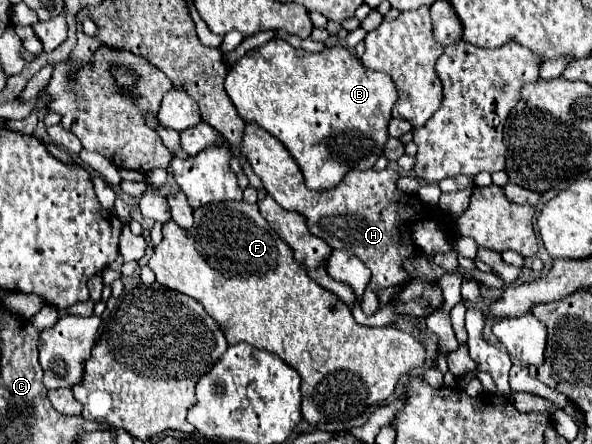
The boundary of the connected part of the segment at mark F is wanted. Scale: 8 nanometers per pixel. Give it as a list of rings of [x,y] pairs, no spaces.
[[[244,201],[210,203],[194,211],[194,225],[190,231],[168,221],[162,227],[162,233],[164,239],[148,261],[156,281],[196,299],[208,315],[218,321],[230,345],[246,341],[256,349],[278,355],[284,363],[294,367],[302,377],[302,415],[308,423],[350,421],[370,405],[388,399],[402,375],[414,367],[422,367],[424,347],[420,341],[396,327],[358,325],[346,303],[308,279],[306,267],[294,263],[290,247],[274,235],[274,229],[260,215],[258,205],[248,205]]]

